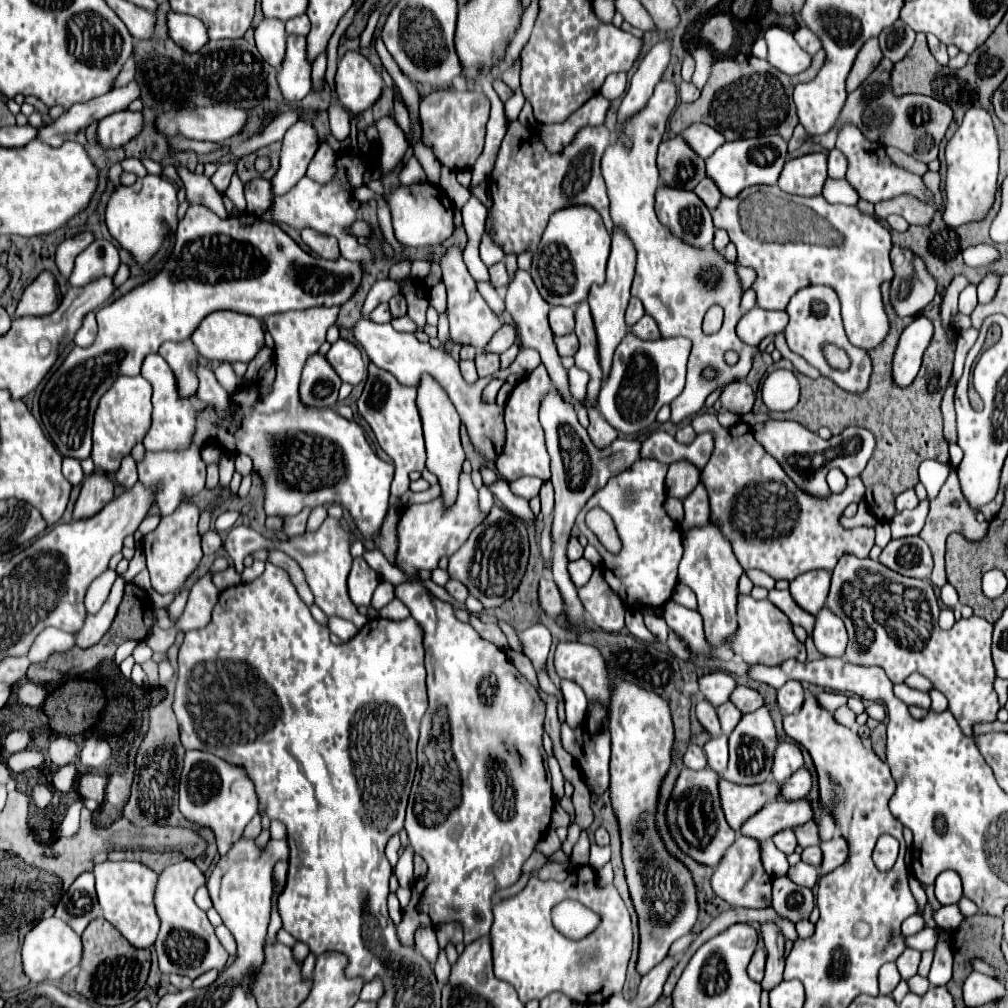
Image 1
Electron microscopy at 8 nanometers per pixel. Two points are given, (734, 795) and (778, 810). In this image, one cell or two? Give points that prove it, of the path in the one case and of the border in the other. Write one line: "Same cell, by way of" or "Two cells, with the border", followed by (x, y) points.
Two cells, with the border (739, 833), (748, 818), (757, 814), (758, 810), (761, 810), (768, 802), (773, 802), (780, 798)

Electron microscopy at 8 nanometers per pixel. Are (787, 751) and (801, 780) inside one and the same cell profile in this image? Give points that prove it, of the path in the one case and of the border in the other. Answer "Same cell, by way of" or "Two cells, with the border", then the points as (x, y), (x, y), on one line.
Two cells, with the border (779, 785), (786, 782), (788, 778), (791, 778), (791, 775), (794, 772), (796, 772), (796, 770), (799, 770), (800, 768), (804, 767)

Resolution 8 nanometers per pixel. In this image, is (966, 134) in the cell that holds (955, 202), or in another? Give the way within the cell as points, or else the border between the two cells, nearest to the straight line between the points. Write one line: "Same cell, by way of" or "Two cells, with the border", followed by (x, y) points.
Same cell, by way of (974, 168)

